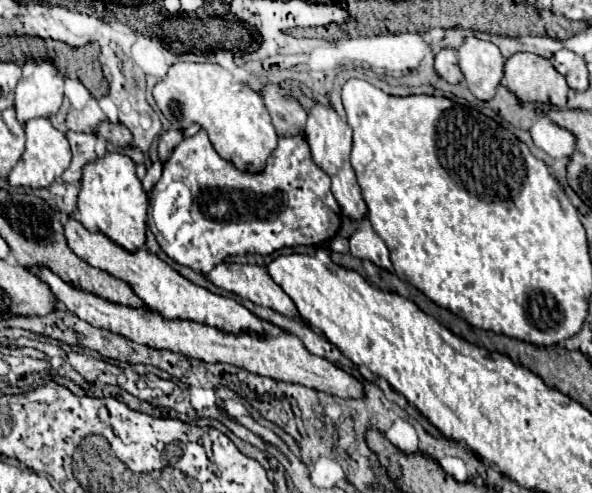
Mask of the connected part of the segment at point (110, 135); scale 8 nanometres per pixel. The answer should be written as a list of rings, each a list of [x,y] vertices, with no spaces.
[[[104,121],[96,135],[104,137],[106,141],[110,141],[114,147],[128,147],[128,145],[132,145],[132,133],[124,125],[120,125],[120,123],[114,125],[114,123]]]

